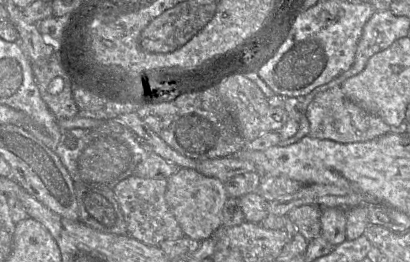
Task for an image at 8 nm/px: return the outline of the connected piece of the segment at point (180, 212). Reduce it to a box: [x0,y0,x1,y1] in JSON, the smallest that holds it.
[166,168,228,242]

